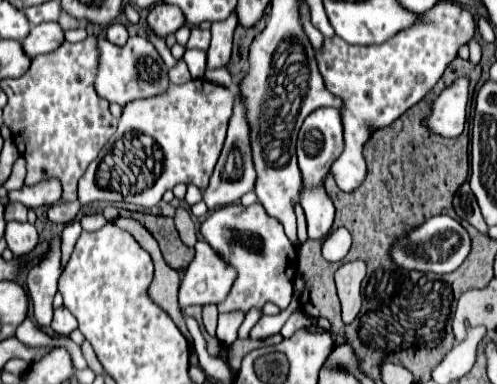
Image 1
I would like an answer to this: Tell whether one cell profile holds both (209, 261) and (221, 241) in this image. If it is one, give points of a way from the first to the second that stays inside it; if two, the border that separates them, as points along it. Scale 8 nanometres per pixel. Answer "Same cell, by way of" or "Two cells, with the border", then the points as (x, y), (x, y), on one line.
Two cells, with the border (202, 239), (209, 243), (210, 247), (236, 270), (235, 283), (232, 285), (231, 291), (228, 293), (228, 296), (225, 296), (224, 302), (216, 304)

